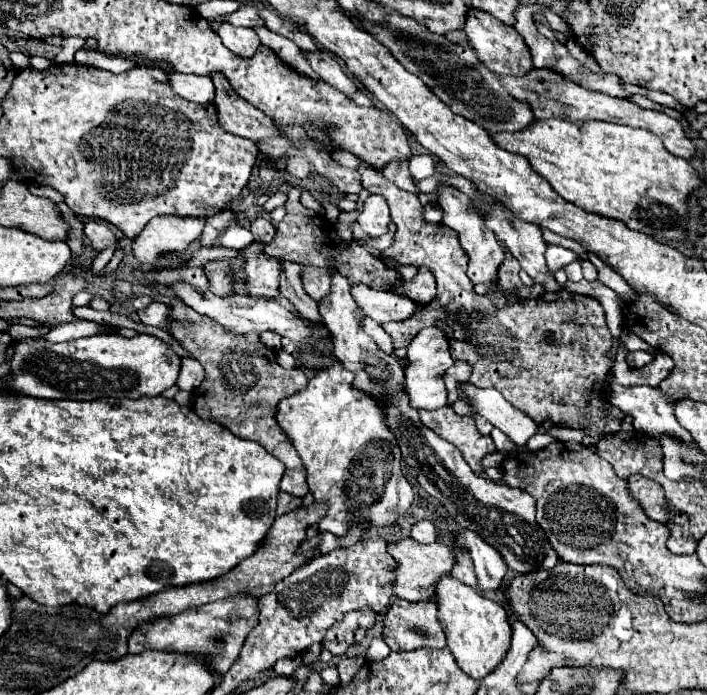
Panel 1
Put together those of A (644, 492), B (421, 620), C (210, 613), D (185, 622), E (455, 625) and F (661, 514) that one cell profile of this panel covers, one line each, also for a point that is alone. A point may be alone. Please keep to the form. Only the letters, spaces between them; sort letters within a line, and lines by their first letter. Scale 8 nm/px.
A F
B
C D
E

